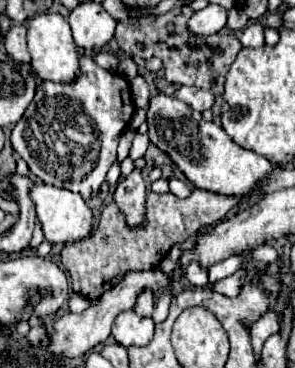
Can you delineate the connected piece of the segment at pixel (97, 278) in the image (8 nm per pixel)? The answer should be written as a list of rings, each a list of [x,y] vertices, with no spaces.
[[[196,189],[190,197],[178,199],[172,193],[148,193],[146,197],[146,215],[142,227],[130,227],[124,221],[116,203],[110,203],[102,211],[100,225],[96,233],[78,243],[68,243],[60,251],[62,265],[70,273],[72,289],[86,299],[98,299],[104,291],[112,289],[128,271],[156,269],[160,261],[168,255],[172,245],[184,243],[188,237],[196,235],[200,229],[210,227],[226,217],[226,213],[236,203],[246,203],[248,199],[222,197],[218,193]]]

